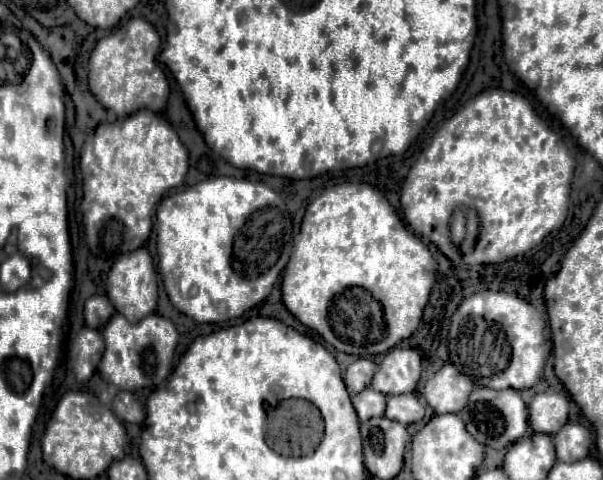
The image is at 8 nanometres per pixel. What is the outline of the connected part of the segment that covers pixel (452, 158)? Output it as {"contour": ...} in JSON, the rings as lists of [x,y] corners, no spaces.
{"contour":[[[501,88],[487,89],[471,98],[449,122],[435,132],[431,144],[411,166],[407,184],[403,188],[405,220],[417,234],[429,238],[449,260],[453,260],[449,236],[451,212],[457,204],[475,208],[481,216],[478,236],[478,240],[481,240],[481,262],[505,262],[531,250],[553,228],[565,222],[573,168],[575,158],[569,154],[563,138],[537,116],[525,96]]]}

